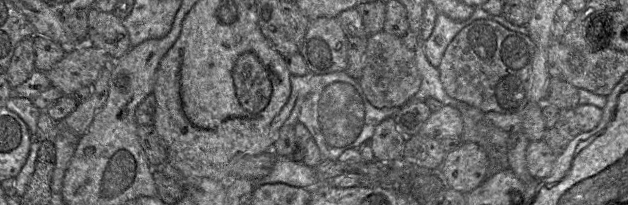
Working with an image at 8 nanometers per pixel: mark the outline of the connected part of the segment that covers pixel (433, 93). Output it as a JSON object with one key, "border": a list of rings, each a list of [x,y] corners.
{"border":[[[418,37],[418,44],[414,51],[421,85],[417,93],[408,102],[424,102],[427,98],[432,97],[444,105],[456,107],[459,101],[449,97],[444,90],[440,82],[438,68],[432,66],[426,58],[423,42]]]}

